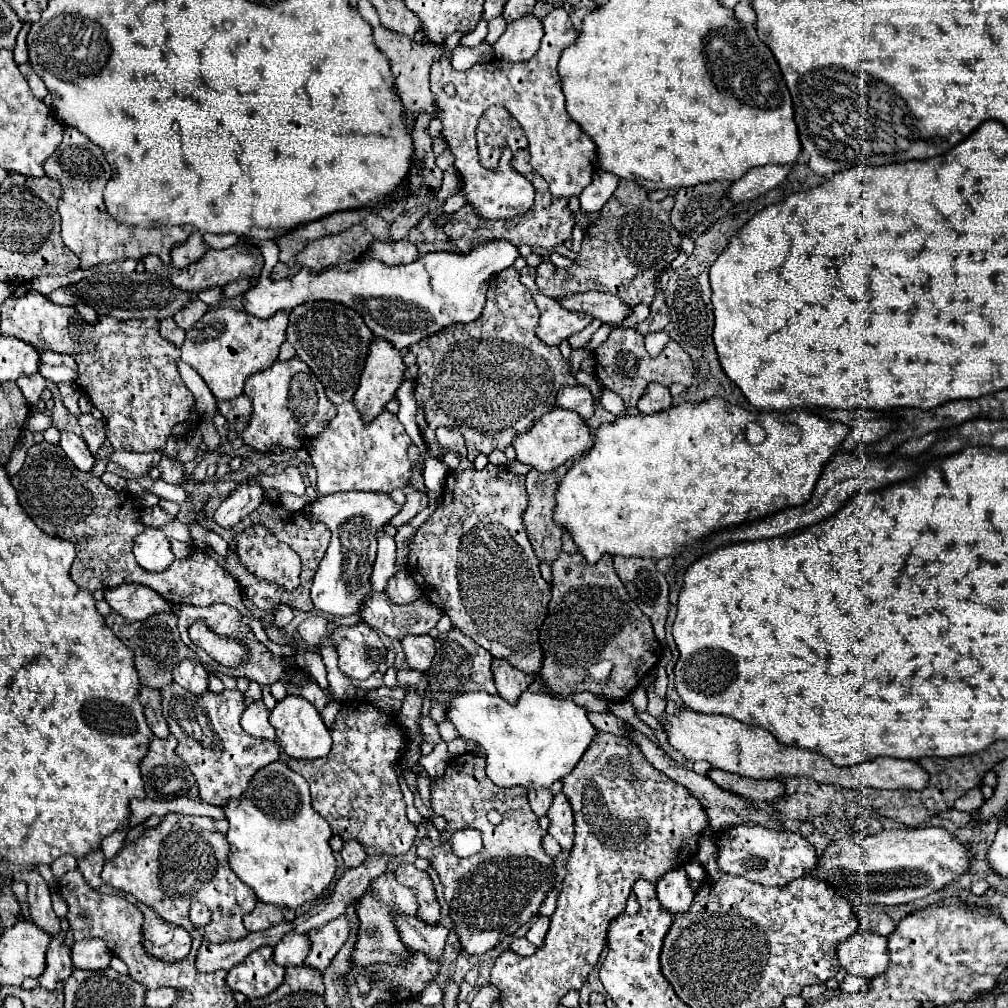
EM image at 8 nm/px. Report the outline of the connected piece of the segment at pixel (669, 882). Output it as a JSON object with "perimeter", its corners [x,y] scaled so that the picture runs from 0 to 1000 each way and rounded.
{"perimeter":[[[671,861],[671,863],[661,865],[653,873],[651,883],[653,883],[653,895],[665,907],[677,907],[677,905],[685,903],[688,887],[685,883],[685,873],[683,873],[679,861]]]}

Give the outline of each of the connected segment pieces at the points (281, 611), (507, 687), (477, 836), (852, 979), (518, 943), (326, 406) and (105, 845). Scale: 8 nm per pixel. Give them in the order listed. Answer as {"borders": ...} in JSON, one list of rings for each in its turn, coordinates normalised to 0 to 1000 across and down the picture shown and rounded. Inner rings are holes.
{"borders":[[[[274,599],[272,605],[270,605],[270,611],[272,611],[272,617],[274,617],[276,621],[284,621],[284,619],[288,619],[288,615],[292,613],[290,603],[284,601],[284,599]]],[[[488,655],[488,669],[490,669],[490,679],[494,683],[494,688],[506,696],[512,698],[516,688],[528,679],[530,671],[506,661],[502,655]]],[[[472,821],[456,823],[448,829],[446,837],[448,837],[448,843],[450,843],[452,849],[456,849],[456,851],[470,849],[478,843],[478,825],[472,823]]],[[[841,966],[839,972],[833,976],[833,982],[835,982],[835,984],[843,984],[843,986],[847,986],[847,984],[857,984],[857,982],[859,982],[859,972]]],[[[514,931],[514,933],[510,933],[510,935],[506,937],[506,942],[508,942],[510,946],[514,946],[514,948],[528,948],[528,946],[532,944],[530,937],[526,937],[522,931]]],[[[288,355],[284,359],[274,357],[268,365],[250,371],[242,381],[242,391],[246,391],[250,395],[252,407],[250,407],[246,425],[240,429],[240,437],[242,437],[242,440],[250,442],[256,448],[266,448],[272,440],[278,440],[280,444],[300,444],[300,440],[304,437],[313,435],[321,427],[321,423],[333,413],[333,403],[327,401],[319,379],[312,373],[312,369],[308,369],[304,359],[300,359],[296,355]]],[[[113,825],[105,833],[101,833],[101,845],[103,845],[103,851],[105,853],[111,853],[121,843],[123,829],[125,829],[125,825],[121,825],[121,827],[119,825]]]]}

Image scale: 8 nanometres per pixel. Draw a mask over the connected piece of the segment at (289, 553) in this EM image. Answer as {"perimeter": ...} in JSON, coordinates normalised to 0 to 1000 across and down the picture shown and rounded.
{"perimeter":[[[262,522],[246,524],[238,530],[236,550],[248,567],[276,577],[284,585],[294,585],[298,579],[298,552],[284,540],[276,538]]]}

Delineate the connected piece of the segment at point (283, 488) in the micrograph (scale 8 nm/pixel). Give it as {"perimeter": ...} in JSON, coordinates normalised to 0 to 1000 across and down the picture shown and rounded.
{"perimeter":[[[286,462],[282,468],[272,470],[272,472],[264,472],[264,470],[252,470],[246,472],[246,476],[252,476],[254,480],[260,480],[262,486],[272,484],[276,488],[288,488],[294,492],[302,492],[304,490],[304,482],[300,476],[300,470],[294,462]]]}

